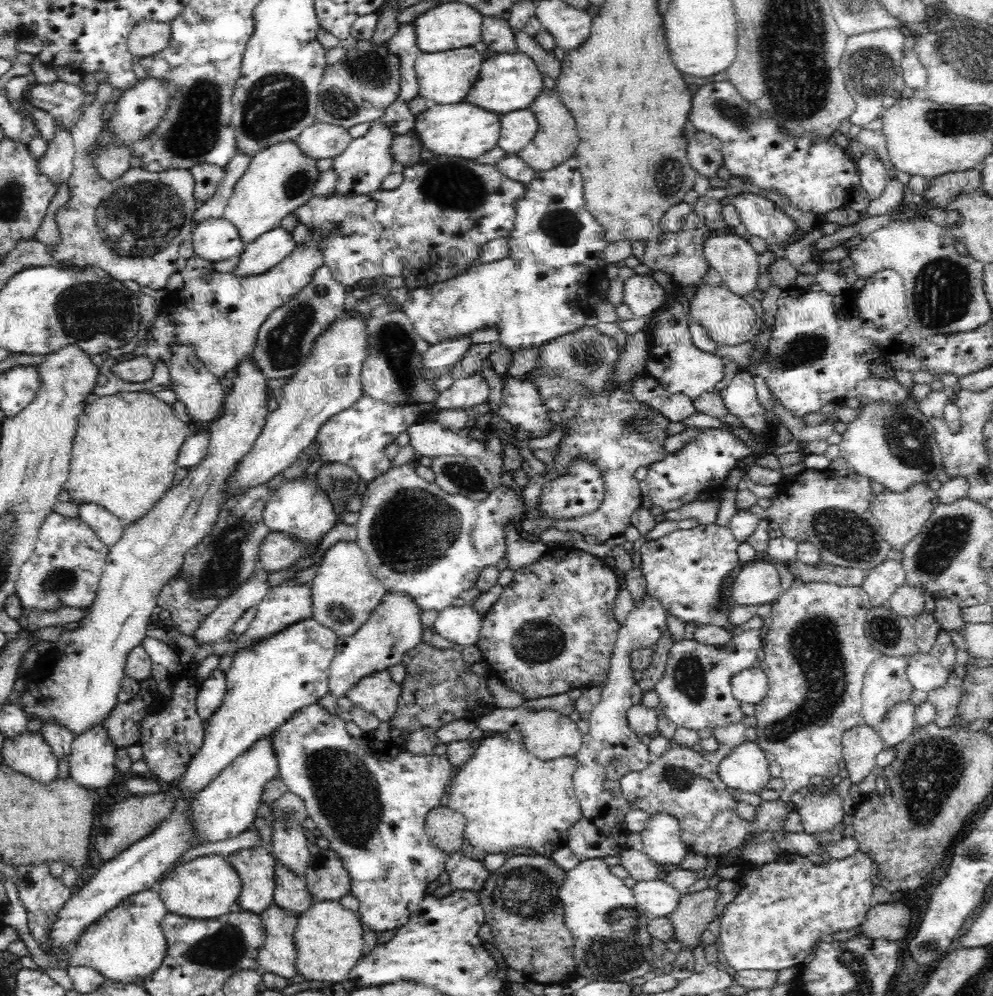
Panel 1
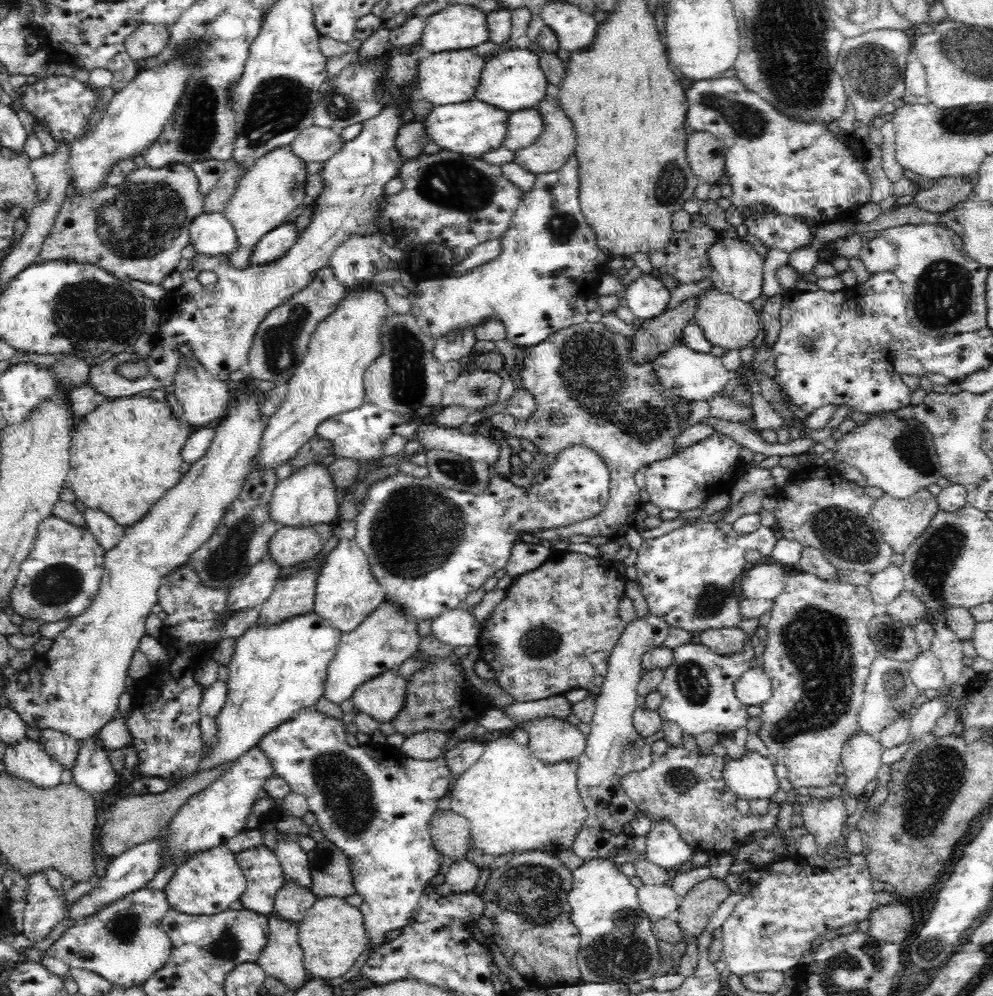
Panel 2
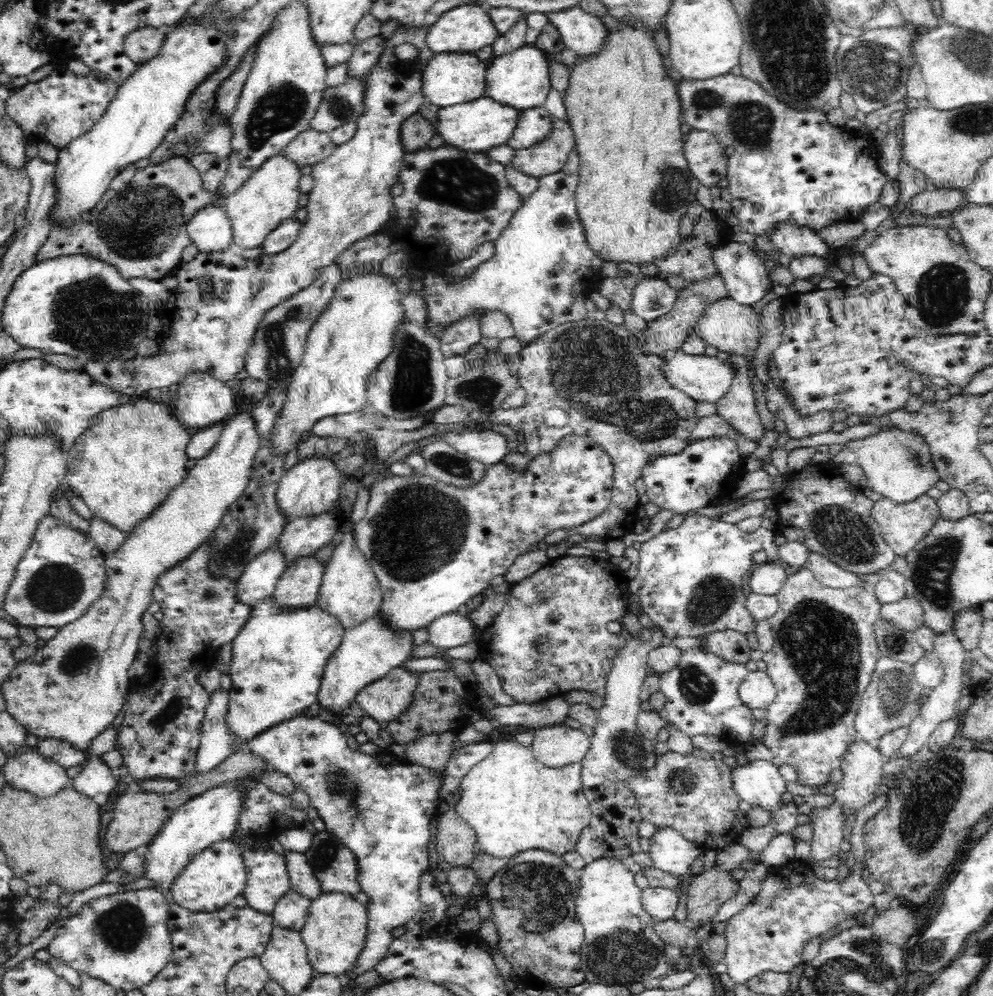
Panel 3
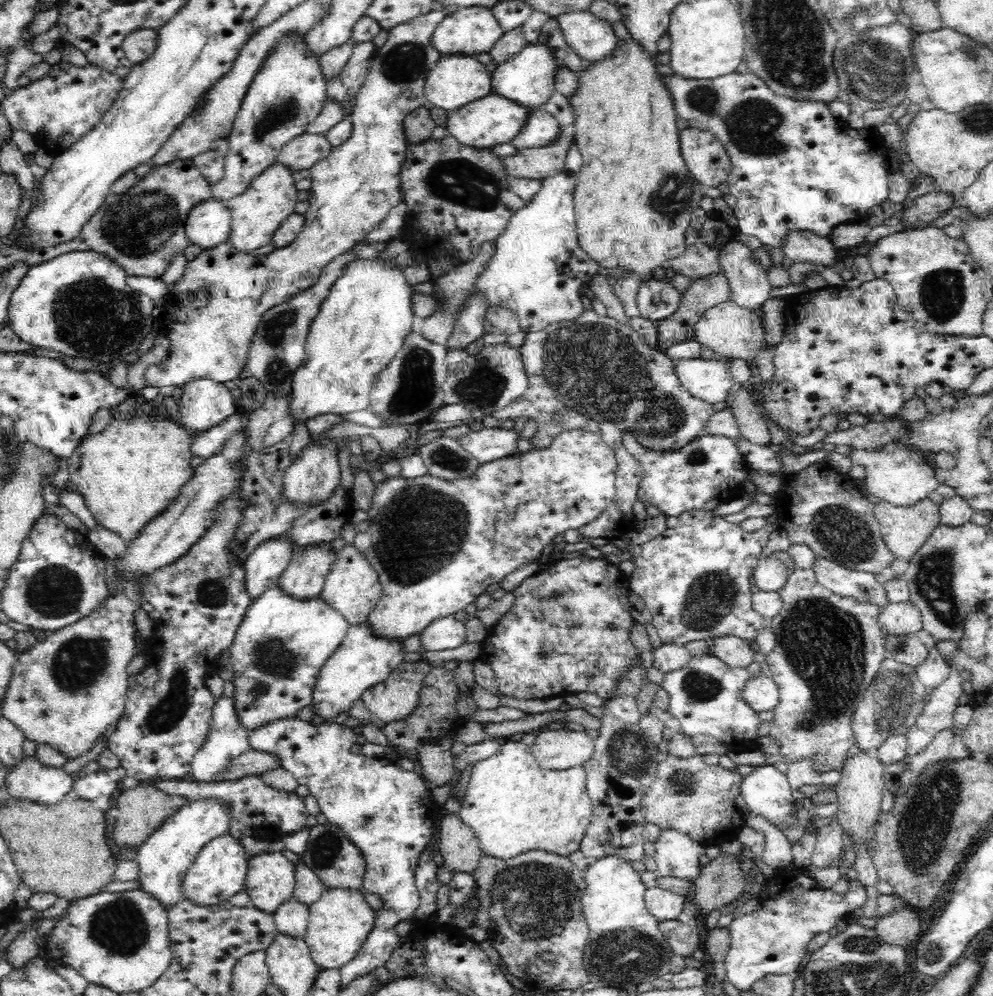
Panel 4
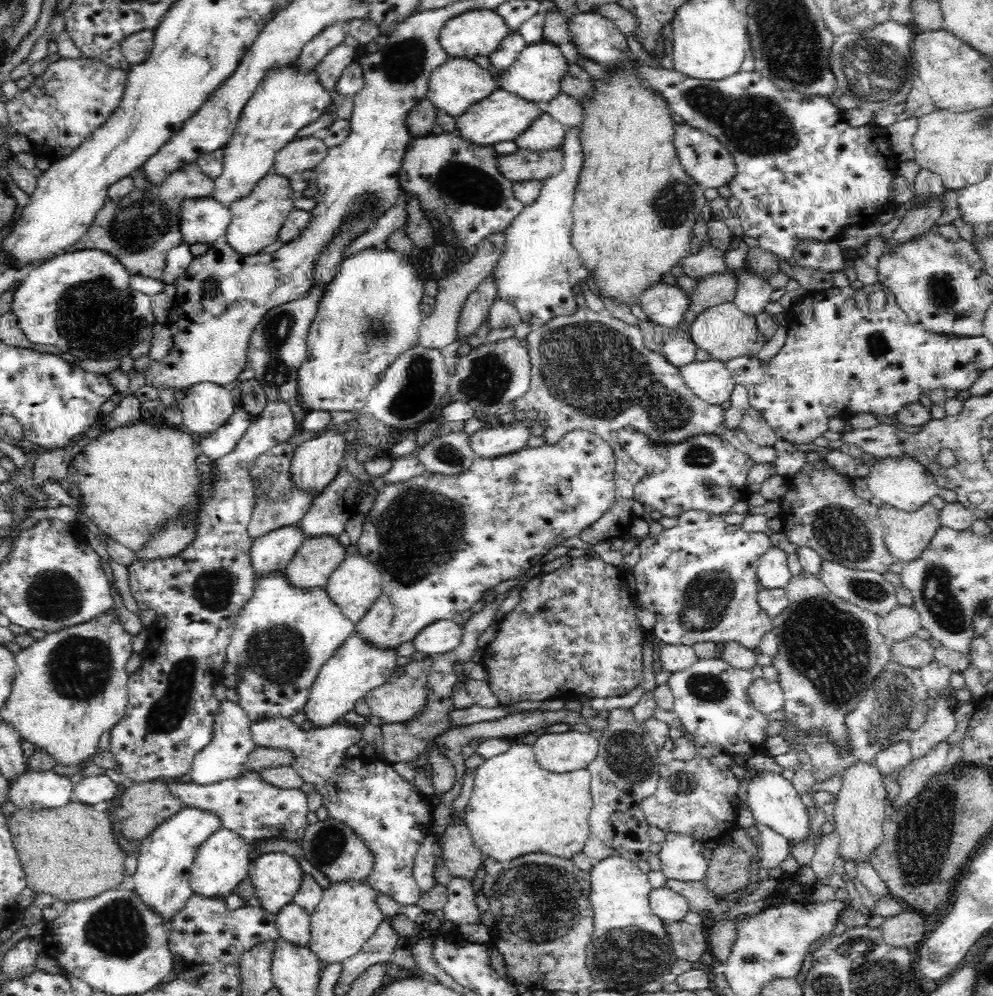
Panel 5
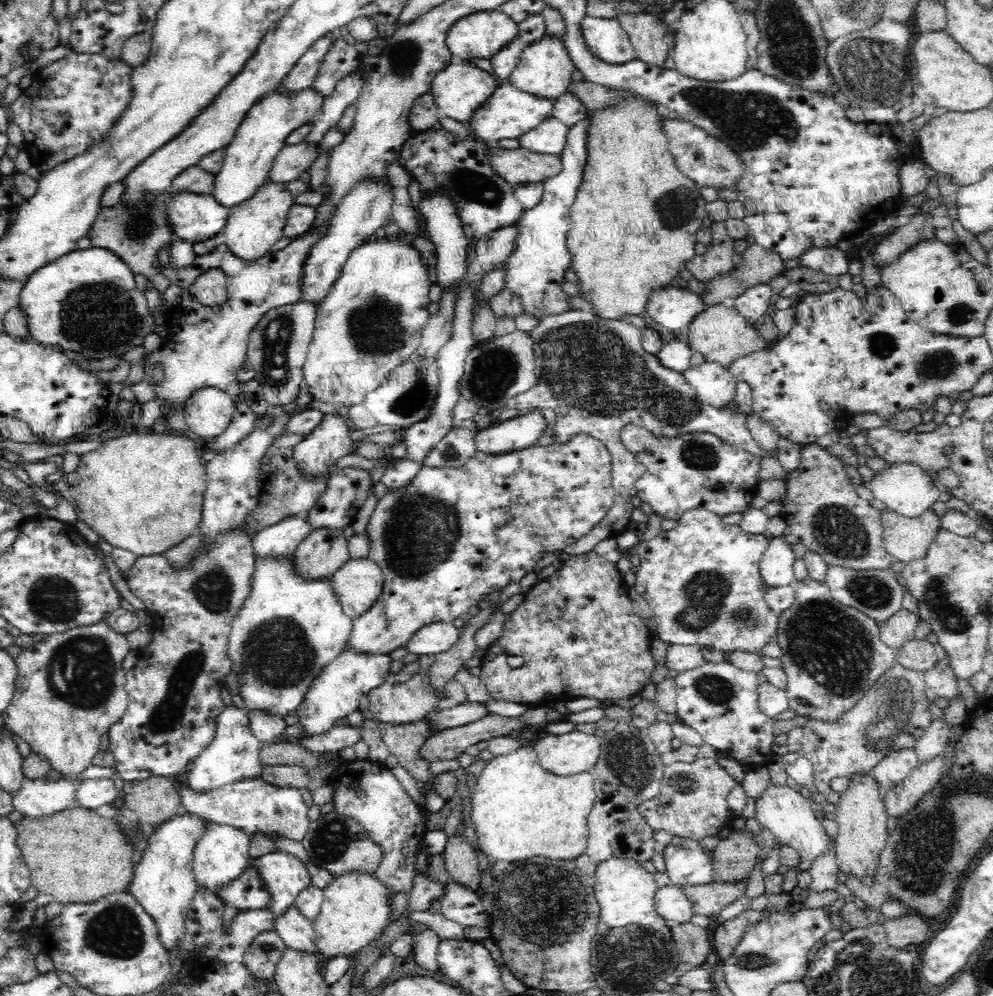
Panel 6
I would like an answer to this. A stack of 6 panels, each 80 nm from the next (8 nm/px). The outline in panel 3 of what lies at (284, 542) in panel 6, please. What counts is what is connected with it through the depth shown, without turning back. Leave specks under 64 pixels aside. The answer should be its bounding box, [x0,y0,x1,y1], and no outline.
[236,547,288,607]

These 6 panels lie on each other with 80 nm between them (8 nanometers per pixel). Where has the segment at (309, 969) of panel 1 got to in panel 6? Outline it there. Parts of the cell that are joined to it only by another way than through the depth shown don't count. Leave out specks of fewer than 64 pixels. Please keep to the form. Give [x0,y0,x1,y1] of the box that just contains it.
[313,872,391,959]

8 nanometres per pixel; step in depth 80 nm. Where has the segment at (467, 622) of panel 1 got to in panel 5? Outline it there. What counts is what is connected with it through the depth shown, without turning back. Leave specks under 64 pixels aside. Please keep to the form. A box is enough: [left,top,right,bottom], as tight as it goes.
[414,620,462,655]

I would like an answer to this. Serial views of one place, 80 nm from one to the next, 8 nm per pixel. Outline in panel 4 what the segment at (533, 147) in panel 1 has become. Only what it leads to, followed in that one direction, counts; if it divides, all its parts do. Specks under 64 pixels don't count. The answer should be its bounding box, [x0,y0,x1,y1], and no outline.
[502,131,574,180]

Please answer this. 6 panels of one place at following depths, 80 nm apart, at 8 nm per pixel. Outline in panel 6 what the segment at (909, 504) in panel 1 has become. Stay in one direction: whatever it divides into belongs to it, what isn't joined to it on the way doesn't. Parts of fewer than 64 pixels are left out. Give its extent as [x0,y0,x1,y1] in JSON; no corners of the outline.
[881,508,942,563]

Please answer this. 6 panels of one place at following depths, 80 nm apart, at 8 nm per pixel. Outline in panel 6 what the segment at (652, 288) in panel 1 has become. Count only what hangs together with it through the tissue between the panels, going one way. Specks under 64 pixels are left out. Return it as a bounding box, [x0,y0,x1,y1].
[645,285,706,333]

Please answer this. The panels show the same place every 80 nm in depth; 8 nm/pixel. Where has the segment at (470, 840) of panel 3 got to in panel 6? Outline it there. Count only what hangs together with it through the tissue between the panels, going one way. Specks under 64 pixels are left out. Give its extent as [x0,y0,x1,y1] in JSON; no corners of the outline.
[441,829,483,892]

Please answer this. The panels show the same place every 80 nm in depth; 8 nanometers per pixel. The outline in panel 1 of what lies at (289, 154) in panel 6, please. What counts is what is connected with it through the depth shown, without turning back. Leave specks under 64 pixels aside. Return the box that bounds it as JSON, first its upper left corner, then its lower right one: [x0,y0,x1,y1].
[295,122,354,159]

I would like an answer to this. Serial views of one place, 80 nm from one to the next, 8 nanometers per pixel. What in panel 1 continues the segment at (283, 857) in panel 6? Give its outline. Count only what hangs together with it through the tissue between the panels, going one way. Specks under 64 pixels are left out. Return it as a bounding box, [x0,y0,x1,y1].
[228,847,276,915]

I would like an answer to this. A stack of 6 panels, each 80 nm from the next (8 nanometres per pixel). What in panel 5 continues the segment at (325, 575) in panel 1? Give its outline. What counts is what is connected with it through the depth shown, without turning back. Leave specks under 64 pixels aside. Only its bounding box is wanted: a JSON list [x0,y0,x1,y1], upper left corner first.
[326,552,383,624]

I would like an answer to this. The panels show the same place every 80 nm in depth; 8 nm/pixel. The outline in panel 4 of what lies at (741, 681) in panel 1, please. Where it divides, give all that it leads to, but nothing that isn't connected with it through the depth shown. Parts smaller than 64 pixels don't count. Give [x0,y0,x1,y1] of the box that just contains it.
[742,674,780,713]

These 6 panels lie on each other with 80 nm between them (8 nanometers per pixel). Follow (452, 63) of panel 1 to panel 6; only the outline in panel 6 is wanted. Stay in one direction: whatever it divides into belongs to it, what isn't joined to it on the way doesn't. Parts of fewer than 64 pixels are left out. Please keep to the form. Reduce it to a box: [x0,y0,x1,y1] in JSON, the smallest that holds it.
[430,61,499,124]

